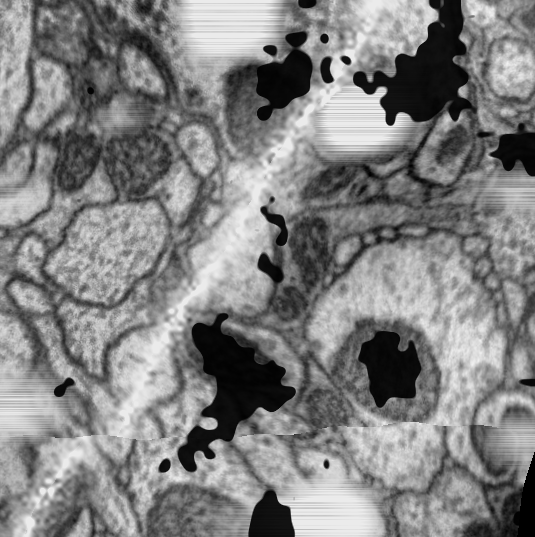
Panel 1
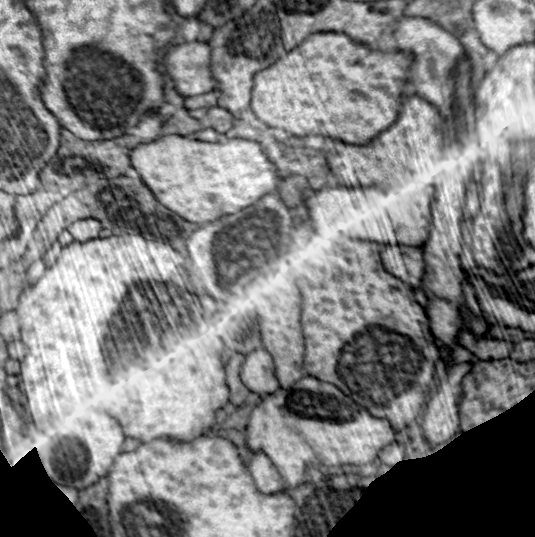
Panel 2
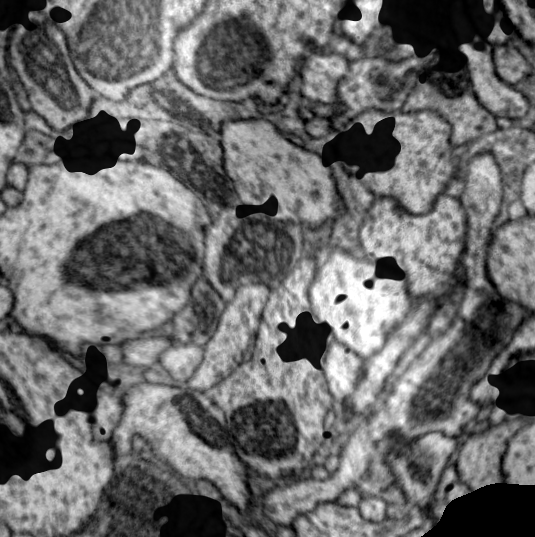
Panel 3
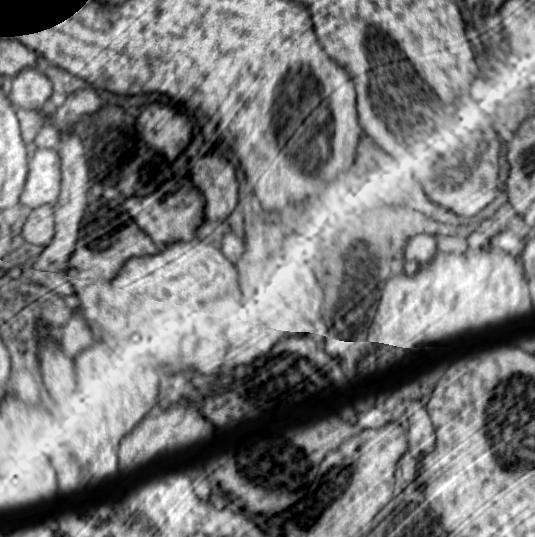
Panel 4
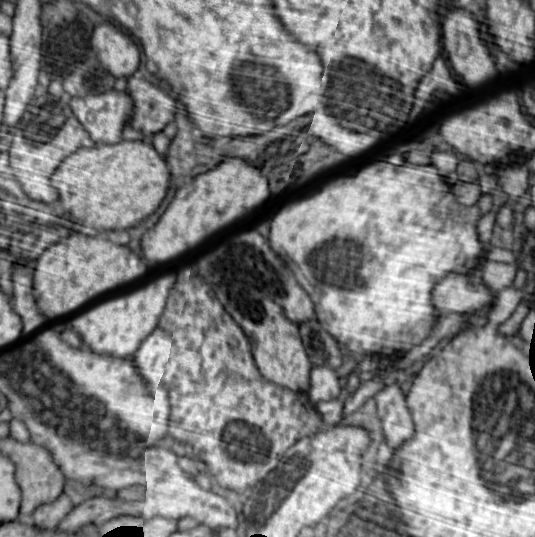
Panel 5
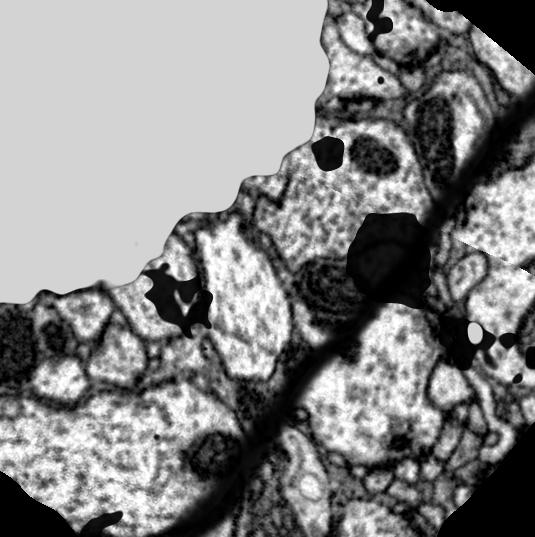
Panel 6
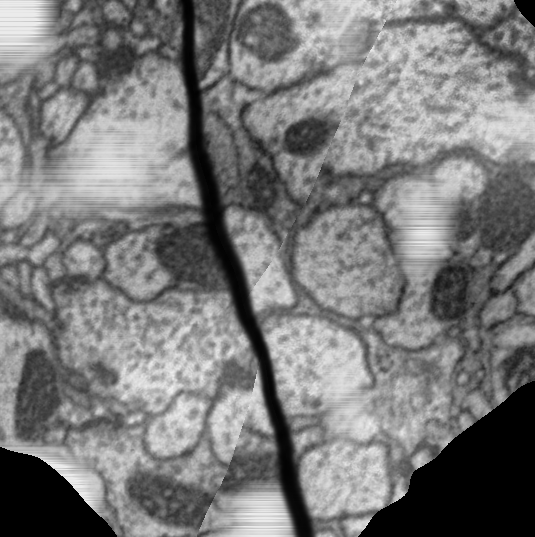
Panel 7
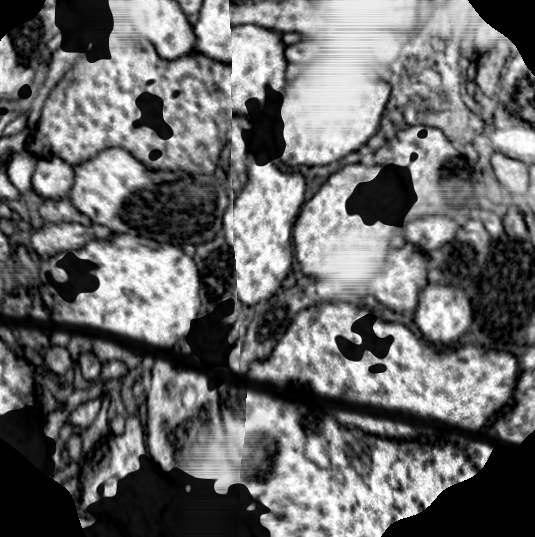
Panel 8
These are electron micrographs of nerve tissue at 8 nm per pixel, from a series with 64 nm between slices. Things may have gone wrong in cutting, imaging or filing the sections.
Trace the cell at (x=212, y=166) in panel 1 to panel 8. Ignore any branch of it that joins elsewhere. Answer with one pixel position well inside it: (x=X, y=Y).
(x=396, y=284)

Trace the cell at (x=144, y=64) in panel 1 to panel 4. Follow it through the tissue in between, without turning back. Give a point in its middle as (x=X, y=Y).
(x=161, y=128)

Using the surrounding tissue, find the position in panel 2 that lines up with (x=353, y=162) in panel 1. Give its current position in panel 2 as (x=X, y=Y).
(x=33, y=162)

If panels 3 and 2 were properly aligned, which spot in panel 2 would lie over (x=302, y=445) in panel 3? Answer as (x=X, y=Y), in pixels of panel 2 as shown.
(x=421, y=346)

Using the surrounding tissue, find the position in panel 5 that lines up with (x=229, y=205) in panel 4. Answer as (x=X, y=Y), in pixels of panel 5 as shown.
(x=168, y=121)

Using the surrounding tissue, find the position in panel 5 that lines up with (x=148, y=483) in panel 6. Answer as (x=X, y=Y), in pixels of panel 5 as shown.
(x=237, y=39)

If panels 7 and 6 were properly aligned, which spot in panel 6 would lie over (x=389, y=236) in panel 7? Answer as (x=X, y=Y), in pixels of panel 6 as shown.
(x=119, y=313)

